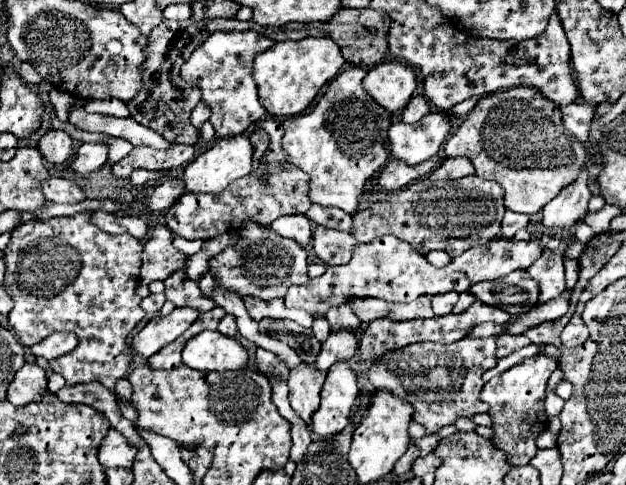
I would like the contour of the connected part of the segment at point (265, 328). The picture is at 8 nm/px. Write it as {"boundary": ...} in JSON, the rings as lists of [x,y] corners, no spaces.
{"boundary":[[[263,318],[259,322],[261,326],[261,332],[289,344],[303,362],[307,364],[313,364],[319,350],[321,350],[321,344],[319,340],[313,336],[313,332],[301,328],[297,322],[291,322],[291,320],[273,320],[273,318]]]}

